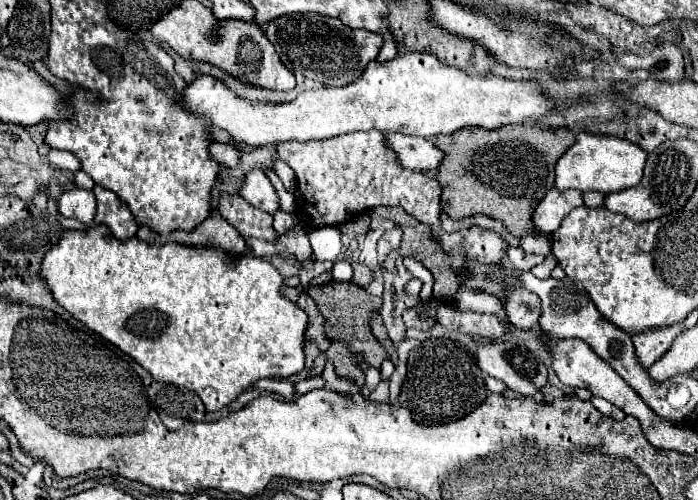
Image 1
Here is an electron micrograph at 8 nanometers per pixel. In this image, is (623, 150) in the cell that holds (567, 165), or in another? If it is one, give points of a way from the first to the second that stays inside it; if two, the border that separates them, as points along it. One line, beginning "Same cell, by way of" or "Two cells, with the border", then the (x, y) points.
Same cell, by way of (581, 169), (611, 150)

